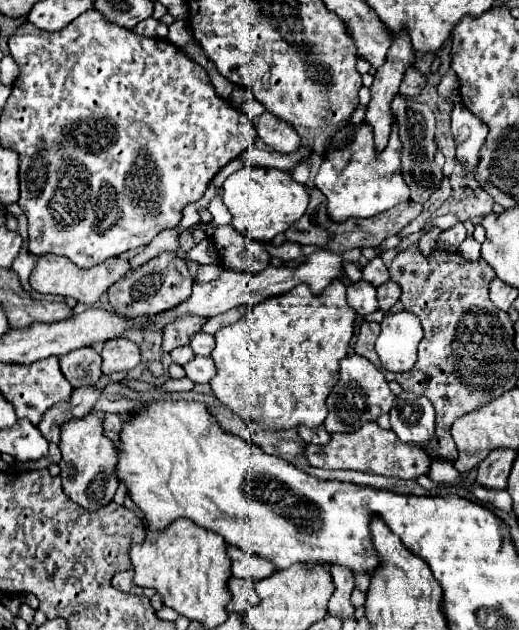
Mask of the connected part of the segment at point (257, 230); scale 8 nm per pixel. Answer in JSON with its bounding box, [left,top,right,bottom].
[220,167,308,243]

